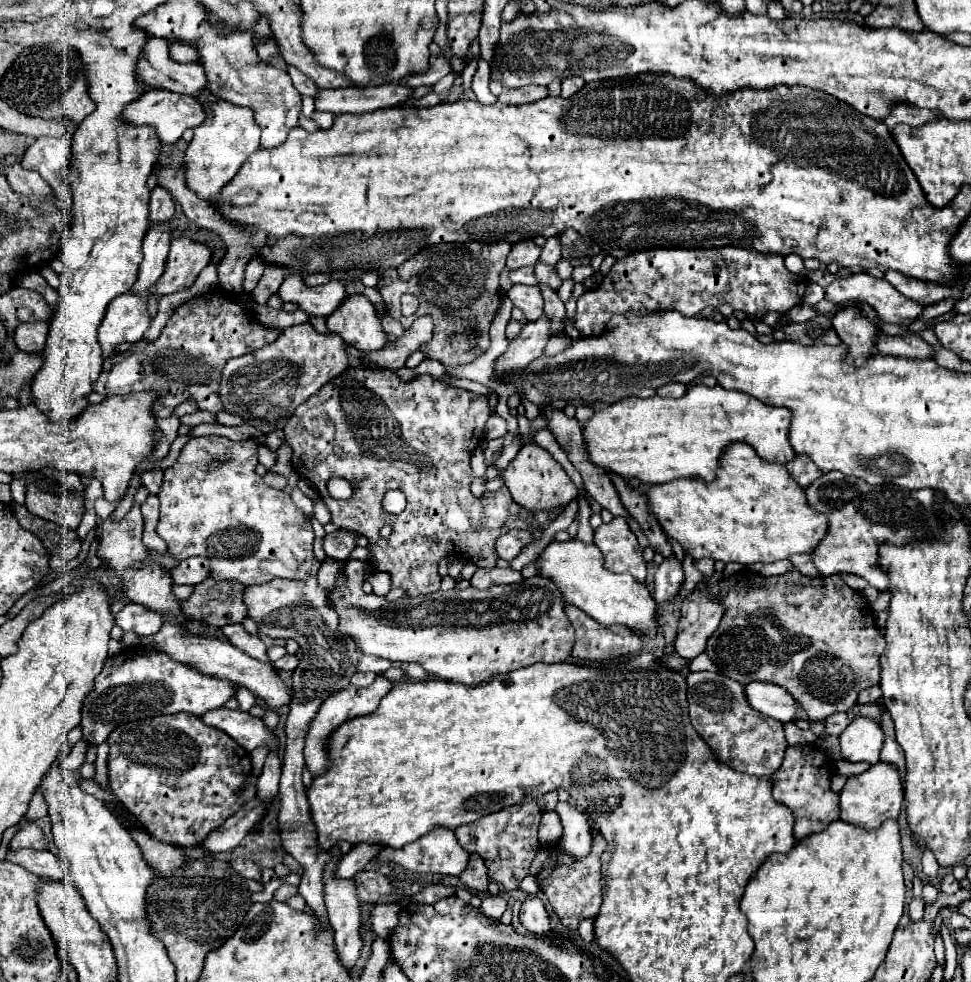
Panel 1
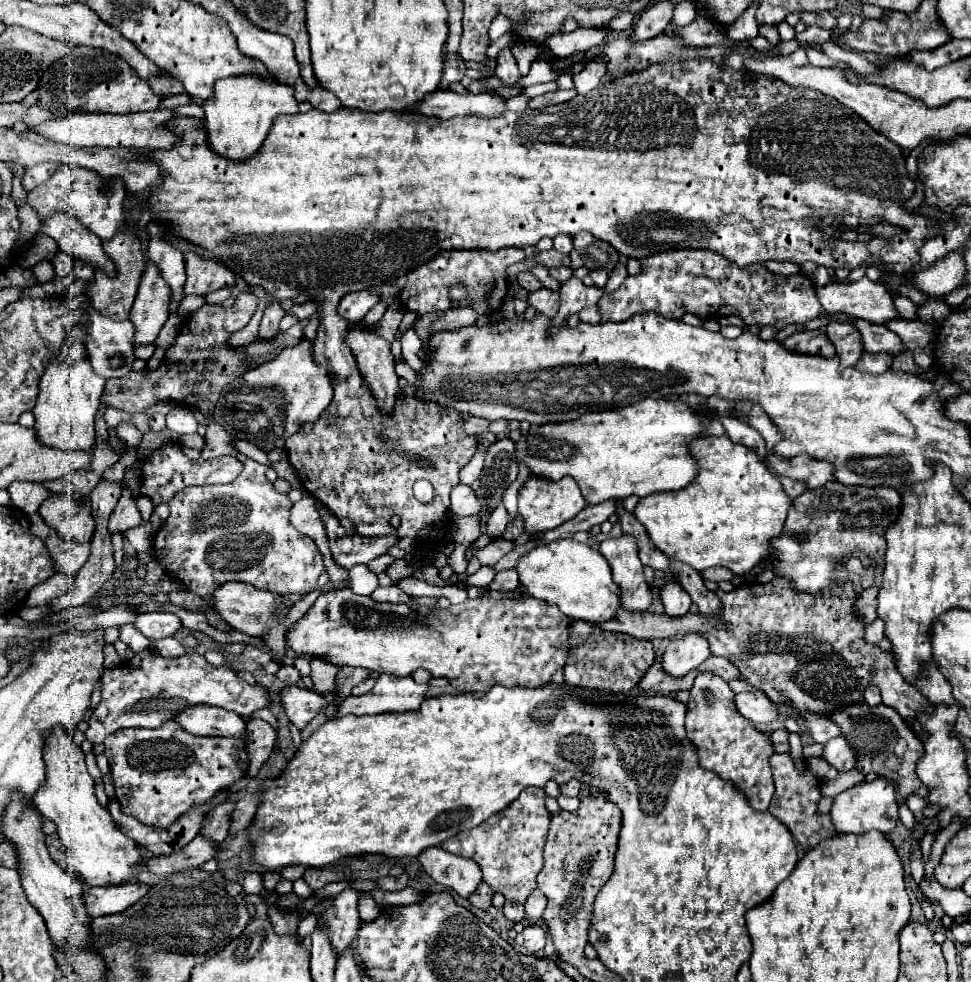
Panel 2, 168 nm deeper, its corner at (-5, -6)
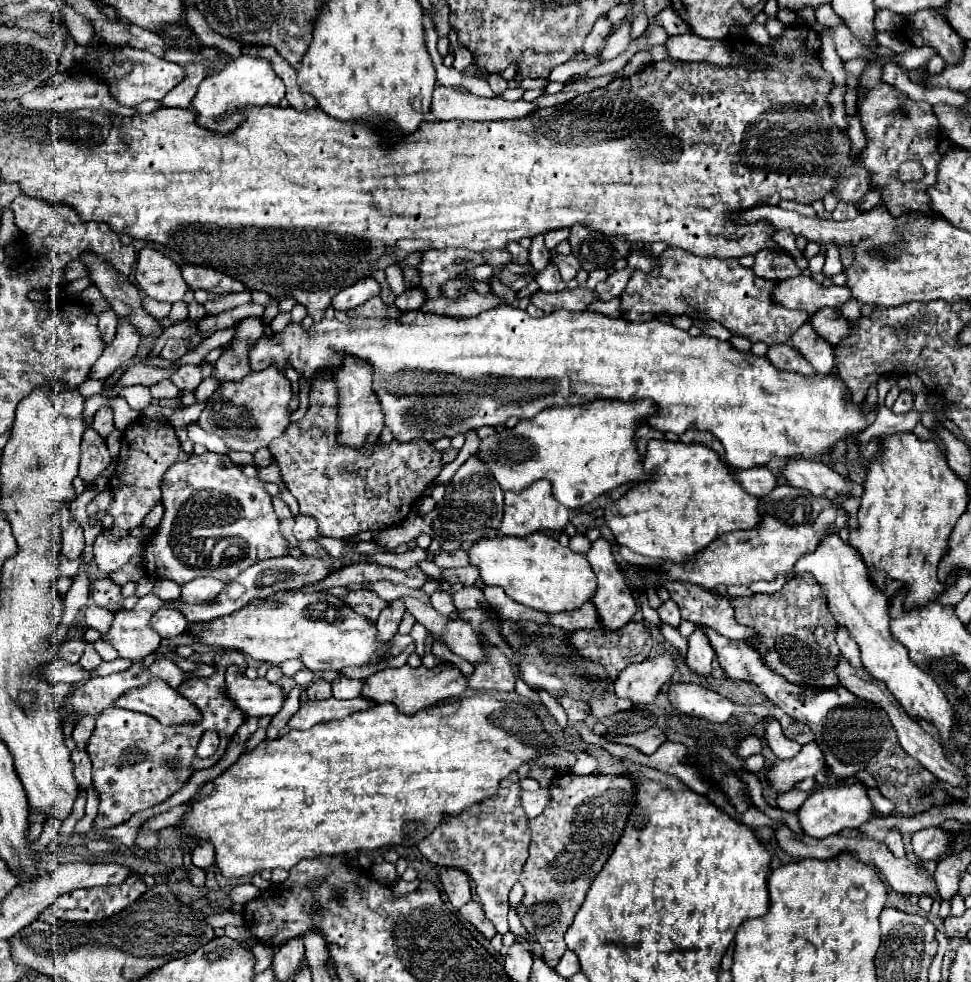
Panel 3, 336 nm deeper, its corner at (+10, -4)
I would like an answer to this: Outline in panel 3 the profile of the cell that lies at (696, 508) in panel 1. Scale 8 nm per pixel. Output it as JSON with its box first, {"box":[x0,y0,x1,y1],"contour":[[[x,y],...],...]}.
{"box":[604,439,760,563],"contour":[[[652,439],[648,443],[648,451],[644,457],[644,467],[652,473],[648,483],[640,483],[638,487],[628,489],[618,501],[608,503],[604,509],[604,517],[616,541],[632,549],[634,553],[652,557],[652,559],[666,559],[672,563],[686,563],[694,559],[704,547],[716,541],[722,533],[730,531],[750,531],[752,527],[760,525],[758,515],[758,497],[748,495],[736,479],[732,479],[732,469],[724,463],[724,459],[710,447],[702,443],[684,445],[682,441],[666,441],[666,439]]]}

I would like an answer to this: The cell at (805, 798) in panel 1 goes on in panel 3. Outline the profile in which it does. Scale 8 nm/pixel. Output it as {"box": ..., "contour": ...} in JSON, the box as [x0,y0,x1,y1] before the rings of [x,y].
{"box":[746,755,766,773],"contour":[[[752,755],[746,759],[746,767],[750,773],[764,773],[766,771],[766,759],[762,755]]]}

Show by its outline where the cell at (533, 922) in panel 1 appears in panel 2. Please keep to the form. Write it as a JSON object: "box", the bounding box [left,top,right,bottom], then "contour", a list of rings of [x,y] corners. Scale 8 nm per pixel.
{"box":[523,925,545,955],"contour":[[[529,925],[523,929],[523,939],[525,939],[525,949],[531,955],[537,955],[545,947],[545,929],[539,925]]]}

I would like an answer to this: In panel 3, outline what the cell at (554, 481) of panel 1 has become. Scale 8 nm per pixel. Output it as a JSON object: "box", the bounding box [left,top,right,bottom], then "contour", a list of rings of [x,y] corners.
{"box":[500,479,570,537],"contour":[[[546,479],[532,483],[532,487],[526,487],[526,491],[506,491],[504,493],[504,519],[500,525],[500,531],[508,537],[526,537],[530,533],[536,533],[540,529],[554,529],[562,531],[570,519],[568,507],[562,503],[556,503],[552,499],[552,485],[548,485]]]}

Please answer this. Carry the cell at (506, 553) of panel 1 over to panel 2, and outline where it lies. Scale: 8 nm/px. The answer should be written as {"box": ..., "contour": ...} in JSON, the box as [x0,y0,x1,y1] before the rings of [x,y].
{"box":[475,539,513,565],"contour":[[[495,539],[491,543],[487,543],[485,547],[475,551],[475,559],[481,565],[495,565],[505,553],[509,553],[513,549],[513,543],[507,539]]]}

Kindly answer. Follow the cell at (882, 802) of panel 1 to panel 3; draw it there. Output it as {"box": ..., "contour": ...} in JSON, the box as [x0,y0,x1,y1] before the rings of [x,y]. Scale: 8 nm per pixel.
{"box":[798,783,874,839],"contour":[[[852,783],[852,785],[840,785],[840,787],[828,787],[828,789],[818,789],[814,791],[806,803],[798,809],[798,819],[806,835],[814,839],[826,839],[830,835],[840,833],[846,827],[862,827],[868,823],[874,815],[874,805],[868,797],[868,791],[862,783]]]}

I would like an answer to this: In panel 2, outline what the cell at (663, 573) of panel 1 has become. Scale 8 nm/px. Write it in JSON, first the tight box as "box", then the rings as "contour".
{"box":[661,581,691,617],"contour":[[[667,581],[665,587],[661,589],[661,599],[665,605],[665,613],[671,617],[679,617],[685,615],[691,607],[691,597],[687,595],[687,591],[673,581]]]}

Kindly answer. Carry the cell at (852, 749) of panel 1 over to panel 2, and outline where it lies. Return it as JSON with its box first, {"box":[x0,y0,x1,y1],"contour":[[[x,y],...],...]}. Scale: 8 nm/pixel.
{"box":[823,737,855,771],"contour":[[[835,737],[823,745],[823,759],[837,771],[851,771],[855,767],[855,757],[843,737]]]}

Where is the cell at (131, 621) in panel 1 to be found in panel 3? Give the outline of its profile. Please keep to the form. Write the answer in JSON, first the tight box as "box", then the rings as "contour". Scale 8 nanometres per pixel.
{"box":[150,609,186,639],"contour":[[[160,609],[156,611],[156,615],[152,615],[152,623],[150,627],[162,637],[162,639],[172,639],[180,633],[186,631],[186,619],[180,611],[172,611],[172,609]]]}

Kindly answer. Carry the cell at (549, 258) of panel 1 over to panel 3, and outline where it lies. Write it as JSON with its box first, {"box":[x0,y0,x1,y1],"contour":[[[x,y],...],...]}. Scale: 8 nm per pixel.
{"box":[544,229,568,251],"contour":[[[568,229],[548,231],[548,235],[544,235],[544,243],[546,243],[546,247],[548,247],[550,251],[554,251],[554,249],[556,249],[556,245],[558,245],[560,241],[564,241],[566,237],[568,237]]]}

